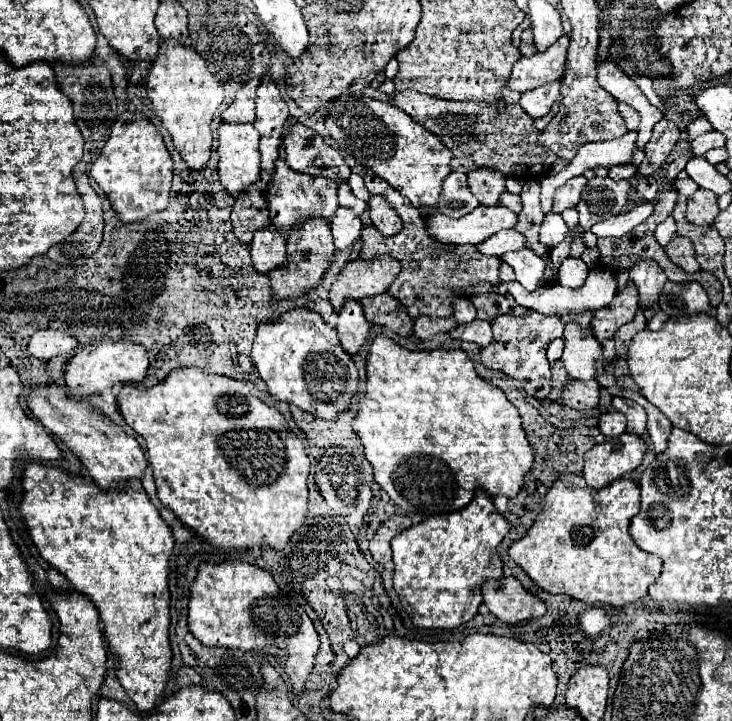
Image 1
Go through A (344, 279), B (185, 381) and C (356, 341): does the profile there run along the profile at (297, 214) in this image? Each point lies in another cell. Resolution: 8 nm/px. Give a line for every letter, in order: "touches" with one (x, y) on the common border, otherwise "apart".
A: apart
B: apart
C: apart

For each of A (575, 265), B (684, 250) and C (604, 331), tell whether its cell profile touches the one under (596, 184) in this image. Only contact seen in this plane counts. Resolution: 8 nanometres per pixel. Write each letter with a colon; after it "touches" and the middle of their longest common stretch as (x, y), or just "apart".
A: apart
B: apart
C: apart

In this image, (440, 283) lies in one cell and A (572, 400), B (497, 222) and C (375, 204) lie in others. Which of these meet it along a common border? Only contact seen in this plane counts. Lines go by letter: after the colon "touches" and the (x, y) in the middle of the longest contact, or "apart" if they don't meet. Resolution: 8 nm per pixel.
A: apart
B: touches (439, 240)
C: touches (396, 214)

